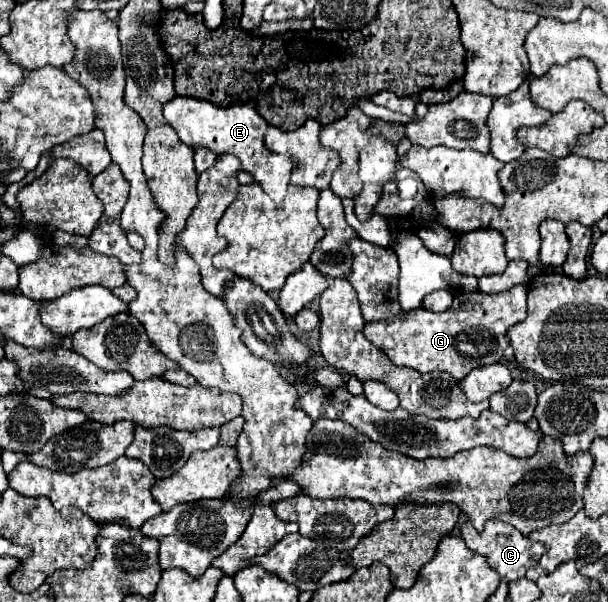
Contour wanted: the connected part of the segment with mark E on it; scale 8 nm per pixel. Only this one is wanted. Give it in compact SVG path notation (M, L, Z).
M174 97L164 105L164 117L178 133L180 141L190 147L208 147L216 155L232 153L242 161L244 171L248 171L254 181L274 199L280 201L286 195L286 185L292 173L292 161L278 153L272 153L264 147L264 131L268 123L256 113L252 105L232 105L232 107L216 107L214 103L204 103L202 99Z

